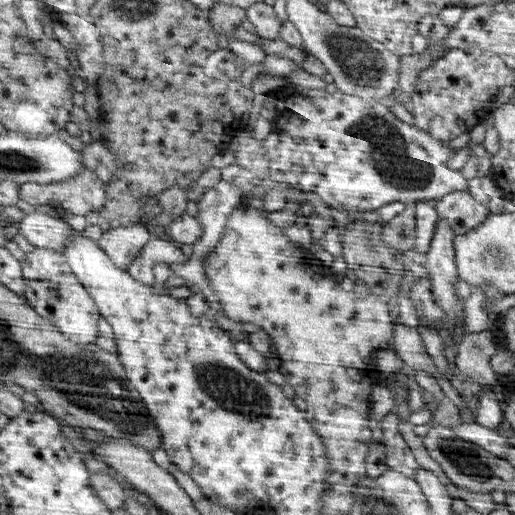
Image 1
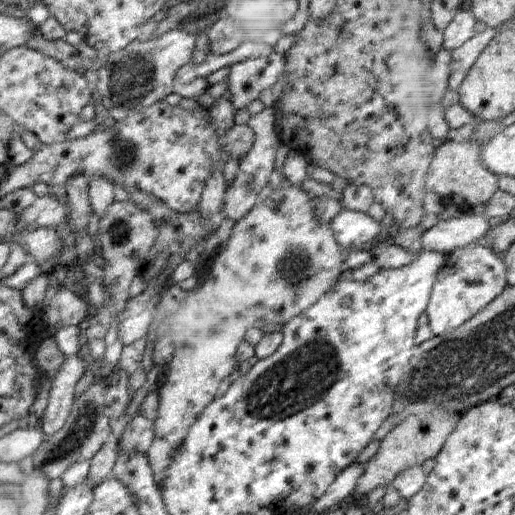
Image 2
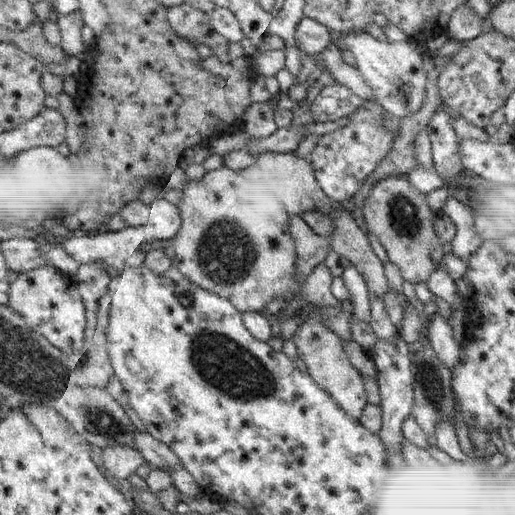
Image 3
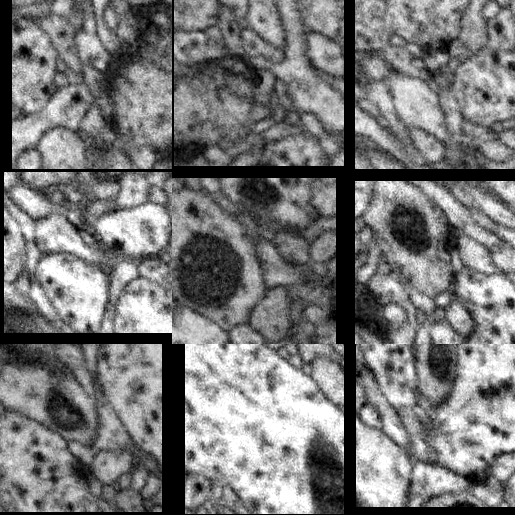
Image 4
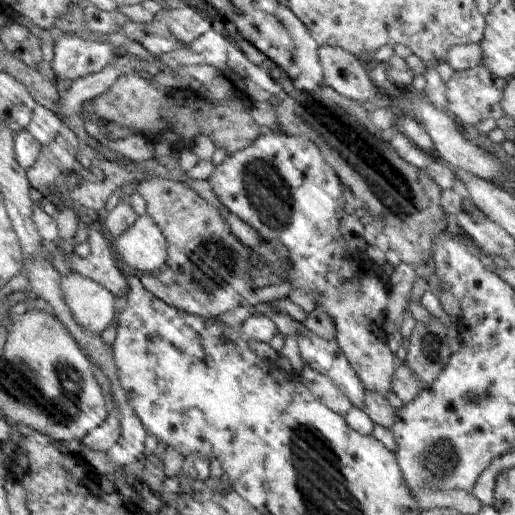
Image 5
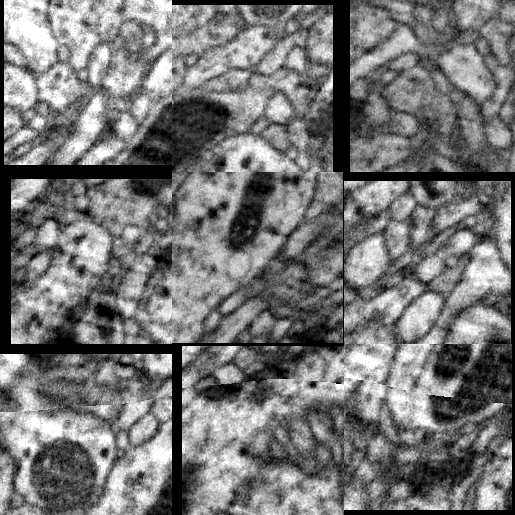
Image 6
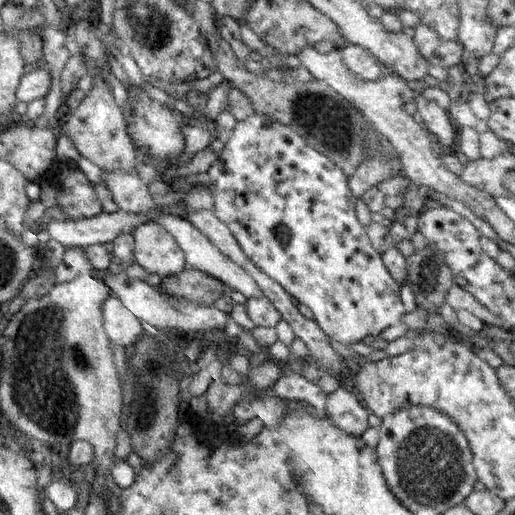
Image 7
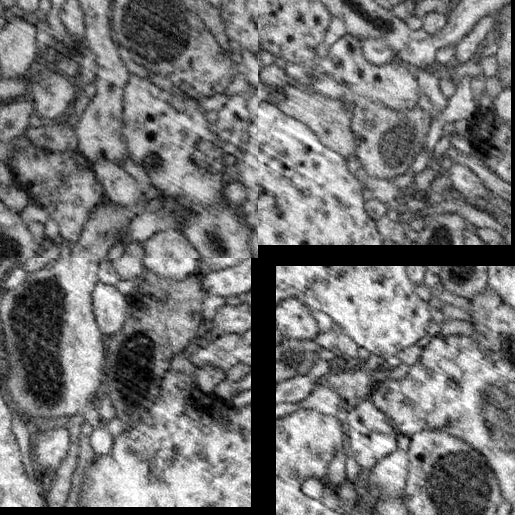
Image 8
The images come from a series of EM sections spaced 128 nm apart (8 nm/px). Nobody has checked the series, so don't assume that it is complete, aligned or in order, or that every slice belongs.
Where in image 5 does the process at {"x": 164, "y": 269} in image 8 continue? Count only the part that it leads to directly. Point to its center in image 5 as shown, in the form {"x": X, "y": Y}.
{"x": 142, "y": 249}

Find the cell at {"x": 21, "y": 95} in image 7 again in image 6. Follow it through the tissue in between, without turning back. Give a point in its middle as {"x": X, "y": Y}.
{"x": 466, "y": 70}

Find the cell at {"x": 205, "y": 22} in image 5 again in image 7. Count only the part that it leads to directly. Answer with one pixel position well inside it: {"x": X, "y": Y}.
{"x": 166, "y": 43}

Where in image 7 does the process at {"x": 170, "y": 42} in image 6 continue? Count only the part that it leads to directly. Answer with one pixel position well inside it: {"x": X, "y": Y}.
{"x": 287, "y": 24}

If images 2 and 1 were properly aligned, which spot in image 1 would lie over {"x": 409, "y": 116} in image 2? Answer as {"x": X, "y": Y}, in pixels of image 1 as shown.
{"x": 117, "y": 122}

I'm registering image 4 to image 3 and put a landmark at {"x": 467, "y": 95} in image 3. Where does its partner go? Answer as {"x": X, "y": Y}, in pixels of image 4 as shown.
{"x": 471, "y": 105}

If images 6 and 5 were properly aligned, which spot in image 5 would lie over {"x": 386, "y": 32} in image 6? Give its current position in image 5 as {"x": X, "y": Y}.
{"x": 147, "y": 33}

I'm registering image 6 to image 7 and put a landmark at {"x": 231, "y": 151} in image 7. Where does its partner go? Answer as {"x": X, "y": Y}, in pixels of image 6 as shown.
{"x": 275, "y": 163}

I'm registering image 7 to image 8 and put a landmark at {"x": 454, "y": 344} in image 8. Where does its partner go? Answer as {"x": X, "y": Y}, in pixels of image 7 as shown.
{"x": 427, "y": 328}

